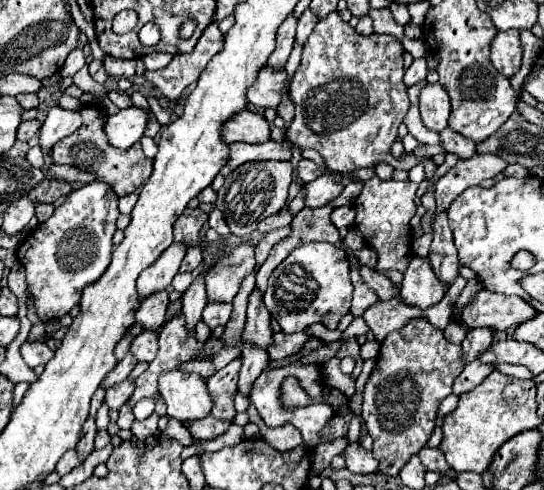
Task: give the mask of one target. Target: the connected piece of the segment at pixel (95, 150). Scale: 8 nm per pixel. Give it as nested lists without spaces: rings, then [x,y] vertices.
[[[85,105],[85,109],[81,111],[81,115],[83,115],[81,129],[77,129],[75,135],[63,137],[59,143],[55,143],[51,147],[51,159],[53,159],[53,163],[55,165],[69,163],[69,165],[79,167],[83,171],[95,173],[99,177],[99,181],[109,183],[119,197],[137,191],[149,179],[149,175],[153,171],[153,159],[147,159],[143,155],[143,149],[141,149],[141,143],[139,141],[133,147],[129,147],[127,151],[113,149],[105,141],[105,131],[101,129],[101,125],[105,123],[105,117],[107,117],[103,109],[99,109],[95,105]]]

